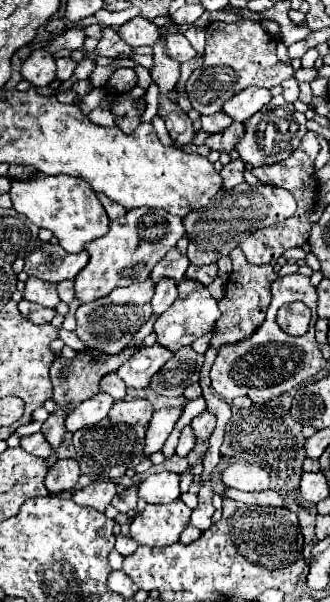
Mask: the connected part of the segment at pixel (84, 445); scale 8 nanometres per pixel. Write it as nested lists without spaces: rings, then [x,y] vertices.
[[[147,399],[115,401],[113,409],[105,419],[101,419],[101,423],[73,433],[73,447],[77,451],[77,457],[85,461],[99,475],[105,475],[111,479],[125,475],[131,459],[143,455],[145,429],[151,421],[151,415],[153,415],[153,409]]]

